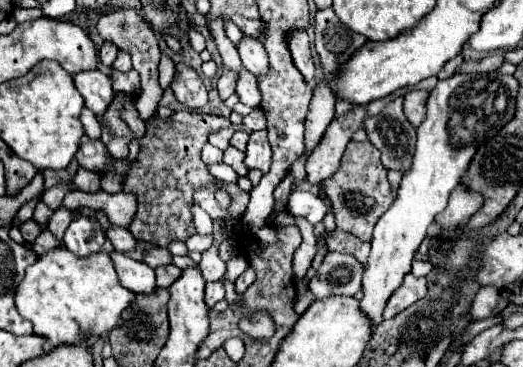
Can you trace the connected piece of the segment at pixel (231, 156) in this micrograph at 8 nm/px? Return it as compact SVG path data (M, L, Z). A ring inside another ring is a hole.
M228 147L226 151L224 151L224 163L228 163L228 165L232 165L240 175L246 175L248 171L244 169L244 165L242 165L242 161L244 161L244 151L240 151L240 149L236 149L236 147Z

